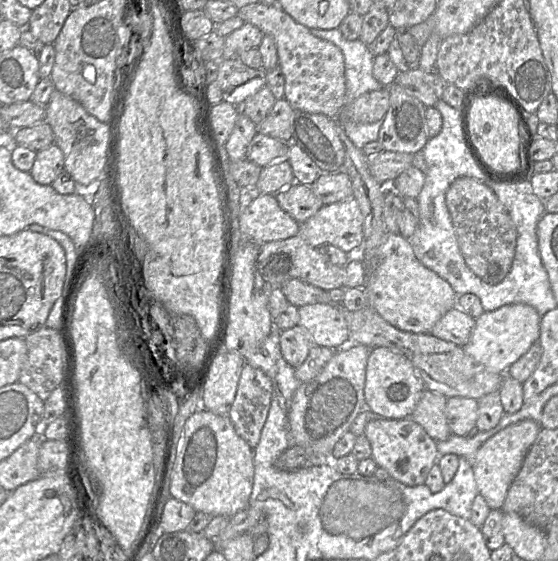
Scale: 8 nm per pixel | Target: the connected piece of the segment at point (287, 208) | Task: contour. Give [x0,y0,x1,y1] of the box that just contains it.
[275,183,324,223]

